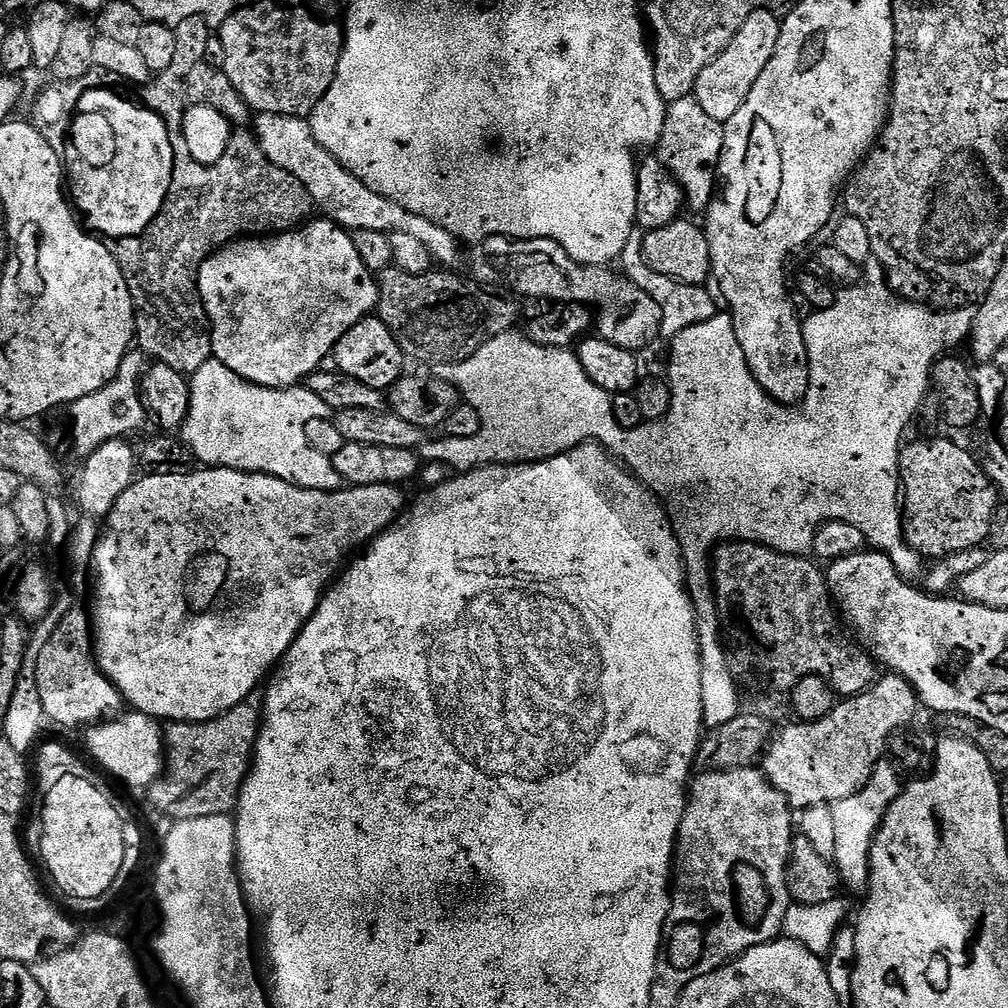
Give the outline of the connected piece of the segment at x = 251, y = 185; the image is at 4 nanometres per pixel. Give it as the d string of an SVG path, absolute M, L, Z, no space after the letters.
M233 131L227 152L216 164L200 164L193 156L186 158L186 154L190 154L188 142L174 144L180 158L179 164L174 166L171 195L166 198L166 206L160 208L158 218L154 218L149 232L136 234L136 240L106 242L126 280L144 280L144 276L148 276L148 280L192 280L192 276L198 278L202 262L206 262L208 256L225 244L241 238L290 232L301 227L313 215L314 201L306 186L298 182L293 172L282 170L268 161L268 156L260 148L260 141L251 131Z

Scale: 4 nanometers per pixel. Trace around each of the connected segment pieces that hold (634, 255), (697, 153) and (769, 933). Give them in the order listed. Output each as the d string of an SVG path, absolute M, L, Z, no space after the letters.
M640 228L632 230L627 238L627 244L620 259L620 266L628 280L634 282L640 290L645 290L646 294L649 294L650 298L658 303L658 308L662 310L663 318L660 336L663 339L671 340L682 330L709 321L710 318L718 314L718 308L716 308L716 302L708 292L709 289L707 287L682 283L678 280L670 279L669 276L658 274L649 268L648 264L643 260L644 233L645 231Z
M693 95L669 103L665 111L663 132L656 143L656 158L680 184L689 209L707 211L715 192L716 170L723 145L723 125L706 114Z
M759 767L704 770L699 774L700 777L697 775L691 781L688 805L682 814L674 857L675 887L660 946L661 957L669 968L669 978L679 982L702 978L731 960L737 960L746 950L777 939L783 933L784 919L793 903L788 893L788 862L792 858L794 839L792 805Z

